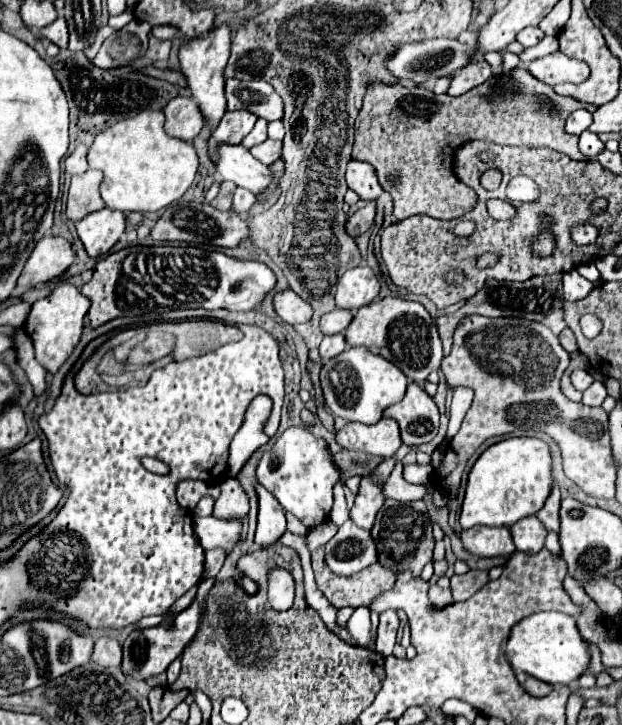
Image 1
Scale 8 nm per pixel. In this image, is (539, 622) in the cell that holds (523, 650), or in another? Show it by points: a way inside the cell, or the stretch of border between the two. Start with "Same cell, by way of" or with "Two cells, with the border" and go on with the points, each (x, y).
Same cell, by way of (534, 637)

